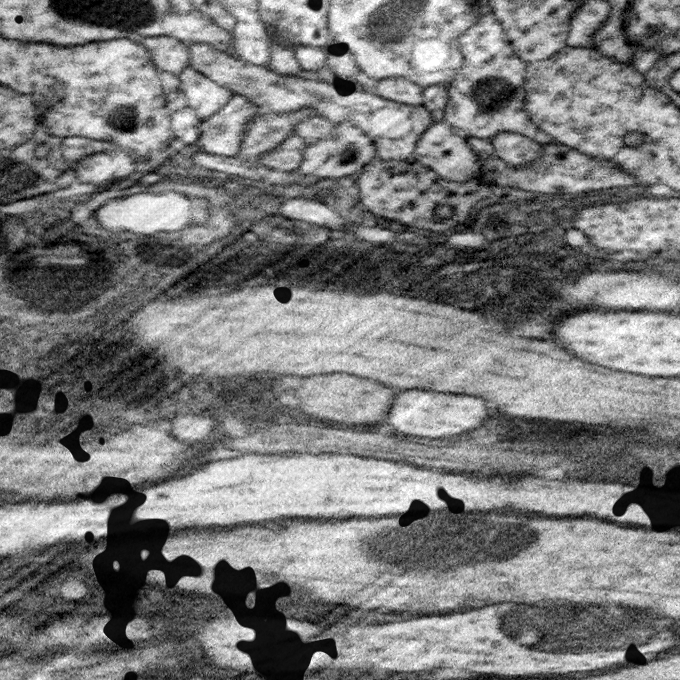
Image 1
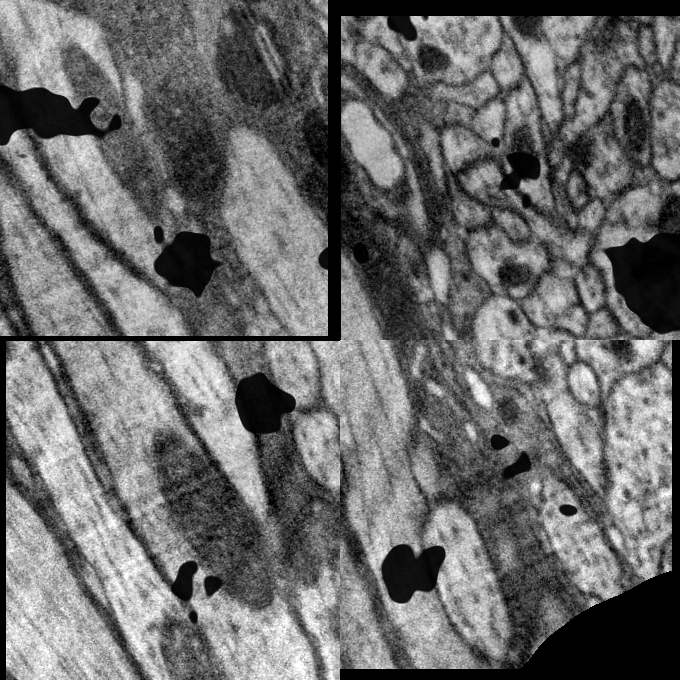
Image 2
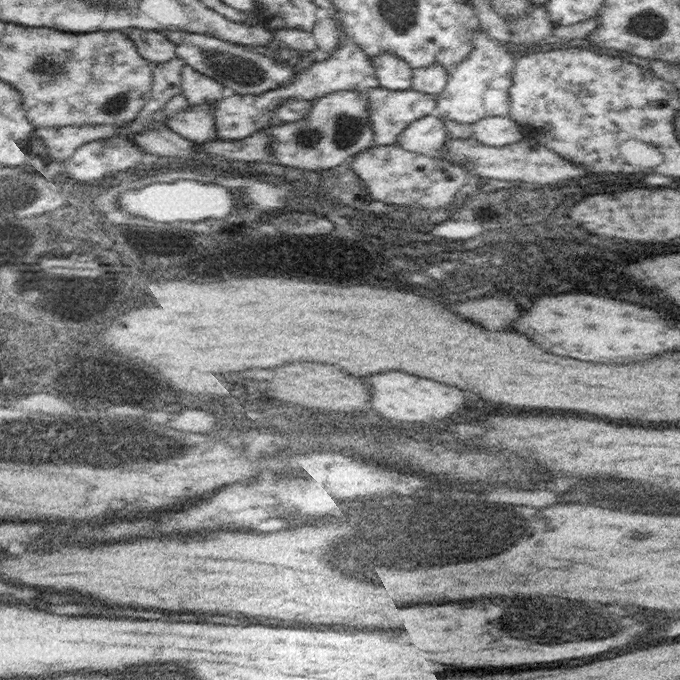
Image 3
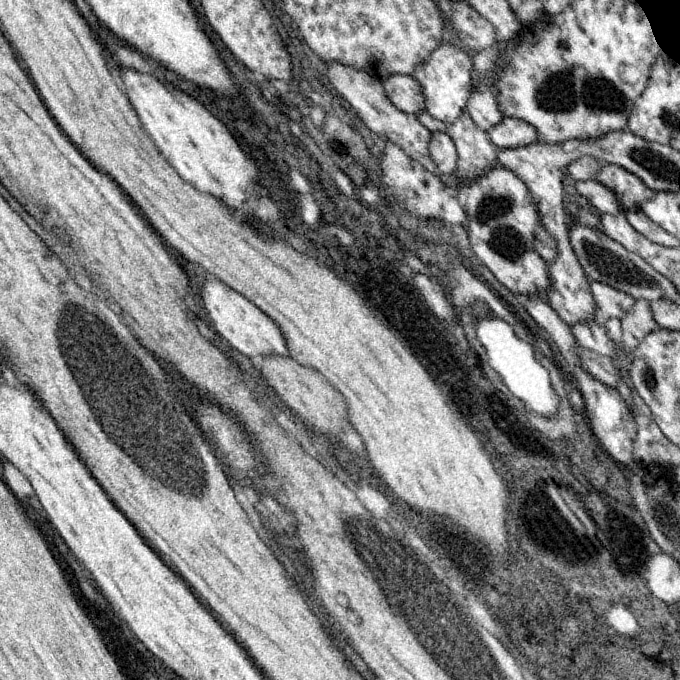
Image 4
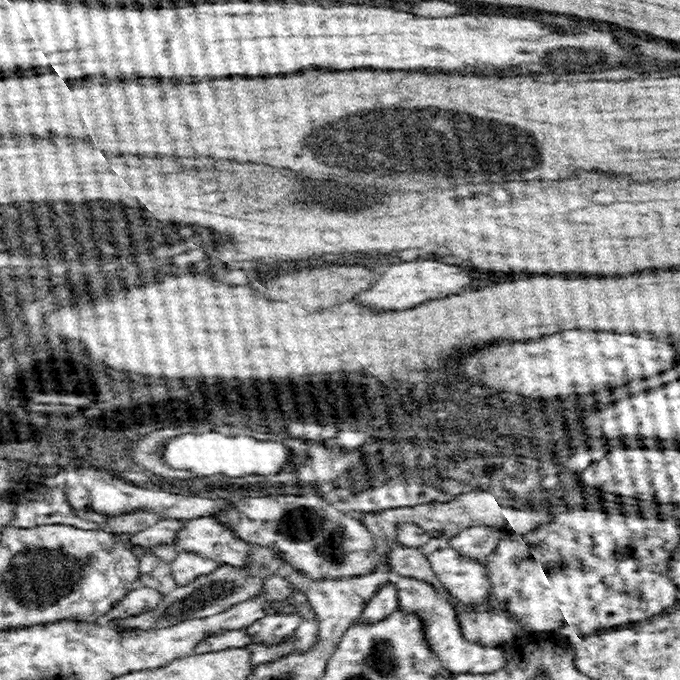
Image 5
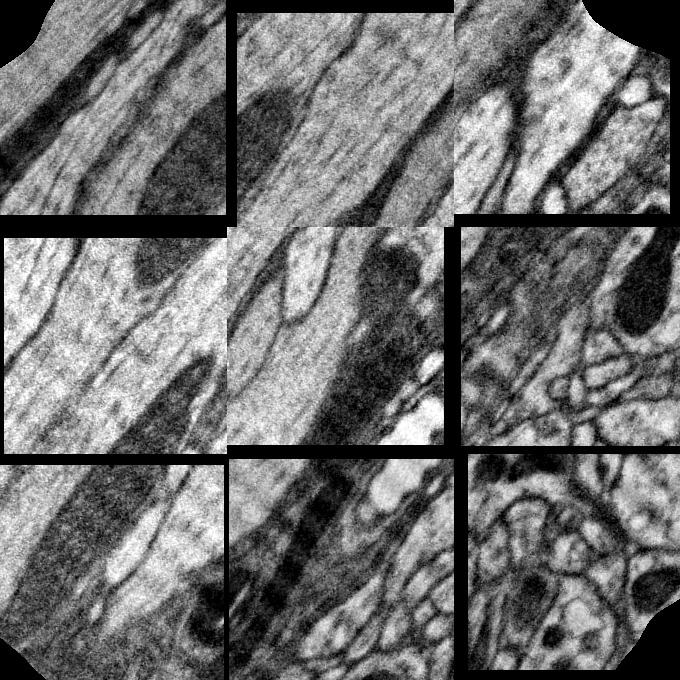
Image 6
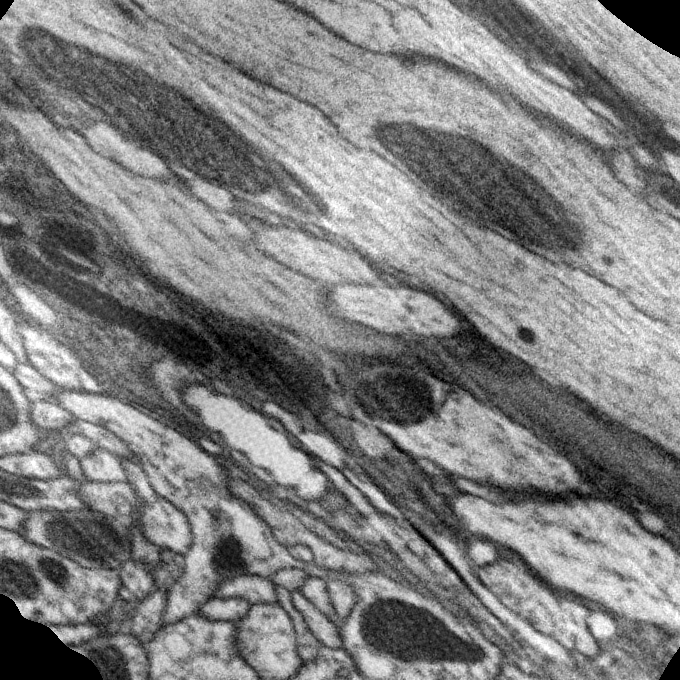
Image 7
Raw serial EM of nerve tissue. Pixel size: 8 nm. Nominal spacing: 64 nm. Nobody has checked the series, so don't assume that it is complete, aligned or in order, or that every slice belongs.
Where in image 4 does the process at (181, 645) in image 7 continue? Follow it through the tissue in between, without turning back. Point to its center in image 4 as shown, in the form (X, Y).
(574, 73)

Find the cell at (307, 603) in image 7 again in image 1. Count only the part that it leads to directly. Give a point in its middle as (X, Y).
(395, 127)

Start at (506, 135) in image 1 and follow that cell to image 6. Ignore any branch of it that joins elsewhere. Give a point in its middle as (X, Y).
(599, 345)

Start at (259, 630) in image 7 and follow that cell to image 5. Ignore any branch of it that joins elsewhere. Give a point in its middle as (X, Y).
(458, 655)

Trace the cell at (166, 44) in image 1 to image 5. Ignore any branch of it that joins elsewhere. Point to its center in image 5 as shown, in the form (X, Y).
(143, 599)

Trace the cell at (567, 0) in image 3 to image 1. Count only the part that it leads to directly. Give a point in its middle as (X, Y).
(592, 13)

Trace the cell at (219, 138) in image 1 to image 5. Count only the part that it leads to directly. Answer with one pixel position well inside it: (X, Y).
(166, 531)

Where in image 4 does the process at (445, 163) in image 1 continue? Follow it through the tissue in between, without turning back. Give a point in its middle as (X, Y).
(442, 150)

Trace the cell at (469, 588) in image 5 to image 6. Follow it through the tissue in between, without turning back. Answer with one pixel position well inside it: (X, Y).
(594, 376)

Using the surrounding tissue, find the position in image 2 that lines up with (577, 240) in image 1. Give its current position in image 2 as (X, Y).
(532, 489)

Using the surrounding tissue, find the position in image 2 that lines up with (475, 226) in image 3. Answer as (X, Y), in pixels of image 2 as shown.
(490, 405)

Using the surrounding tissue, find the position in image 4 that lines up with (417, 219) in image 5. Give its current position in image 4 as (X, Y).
(194, 367)

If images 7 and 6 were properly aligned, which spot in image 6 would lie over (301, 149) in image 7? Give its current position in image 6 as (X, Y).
(149, 372)

